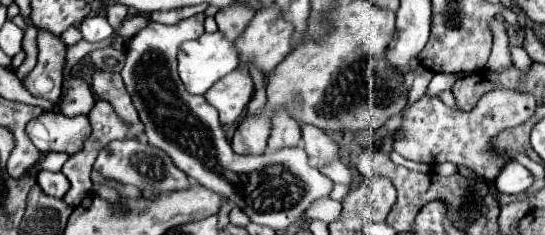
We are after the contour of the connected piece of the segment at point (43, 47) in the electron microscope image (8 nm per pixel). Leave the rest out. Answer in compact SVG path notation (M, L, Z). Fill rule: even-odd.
M38 28L38 64L26 78L26 88L32 96L58 102L62 90L62 74L66 68L66 44L60 36Z

